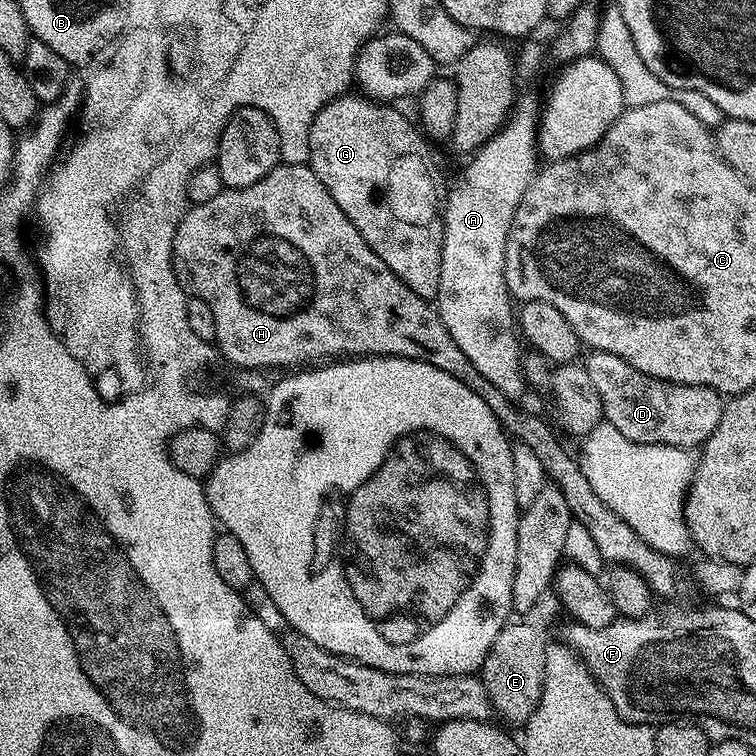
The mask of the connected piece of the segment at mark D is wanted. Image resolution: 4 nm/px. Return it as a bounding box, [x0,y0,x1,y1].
[583,351,725,450]

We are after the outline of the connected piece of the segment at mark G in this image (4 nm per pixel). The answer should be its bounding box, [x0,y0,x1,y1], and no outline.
[308,94,446,301]

